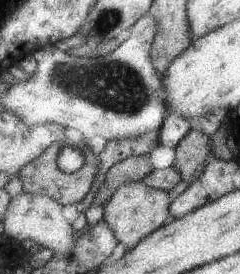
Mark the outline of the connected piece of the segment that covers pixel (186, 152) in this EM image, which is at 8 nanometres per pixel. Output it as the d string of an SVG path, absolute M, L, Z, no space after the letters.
M195 127L175 150L176 159L172 166L180 172L183 181L191 185L206 170L208 160L214 154L214 145L210 136Z

